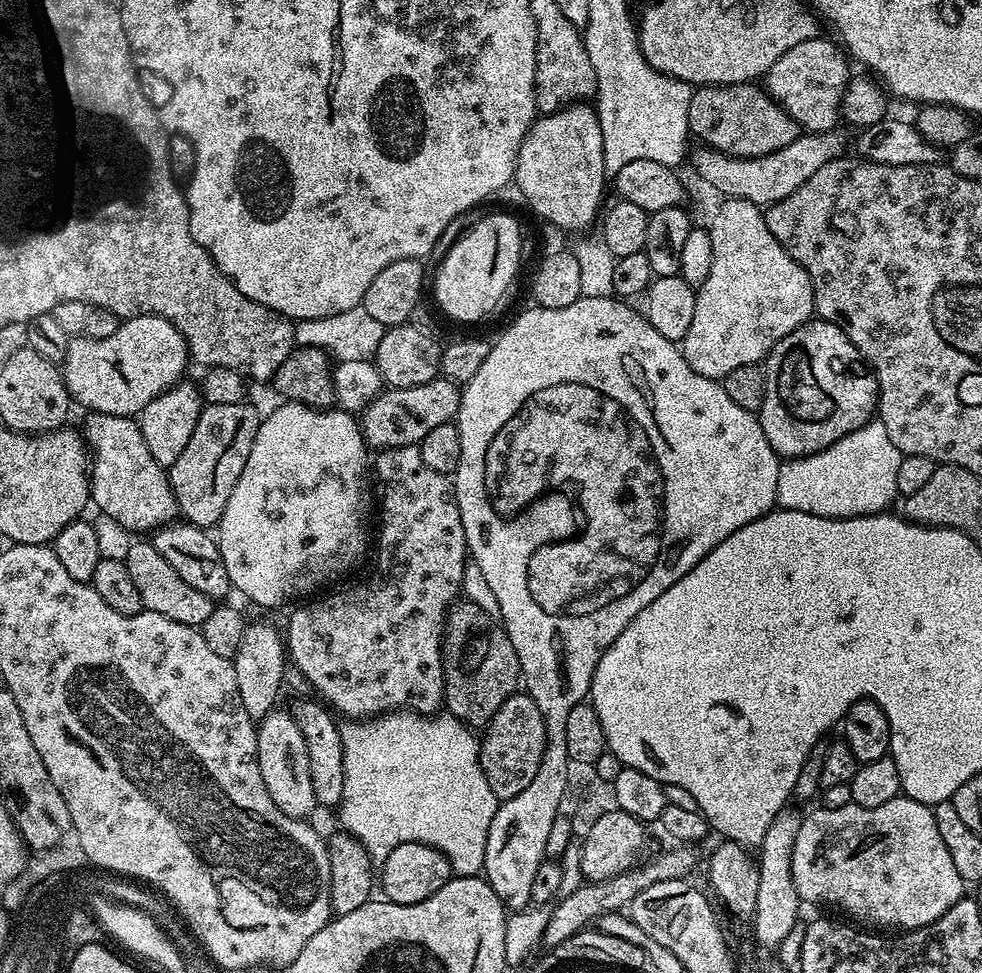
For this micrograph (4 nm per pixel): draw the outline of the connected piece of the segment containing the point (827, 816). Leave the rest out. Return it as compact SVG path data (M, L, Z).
M901 794L873 808L853 803L841 808L817 808L817 812L804 816L798 838L794 838L792 878L805 905L844 904L845 910L852 912L853 921L876 920L875 927L880 930L911 930L933 924L950 906L965 899L966 881L954 870L950 850L938 834L936 814L929 805Z

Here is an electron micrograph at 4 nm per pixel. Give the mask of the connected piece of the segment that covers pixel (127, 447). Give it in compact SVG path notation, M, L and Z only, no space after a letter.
M91 413L82 427L82 435L90 449L90 500L97 504L103 515L114 518L129 534L148 534L163 524L173 523L177 519L174 490L168 481L168 473L146 450L142 430L135 419L114 414Z

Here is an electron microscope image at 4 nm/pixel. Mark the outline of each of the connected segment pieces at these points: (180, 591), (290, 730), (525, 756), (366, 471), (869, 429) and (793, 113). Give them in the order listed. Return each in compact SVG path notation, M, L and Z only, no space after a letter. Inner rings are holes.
M140 538L137 542L129 543L128 553L123 560L126 570L130 570L130 578L134 581L134 587L142 597L145 609L154 614L162 614L162 618L170 618L174 622L201 626L209 618L214 607L214 601L206 594L194 590L187 582L178 578L178 573L170 567L170 562L154 550L154 546L147 539Z
M273 710L259 721L256 730L256 757L262 782L274 798L274 806L295 820L307 820L316 810L314 784L310 778L310 754L306 750L306 738L298 726L295 715L290 711Z
M524 690L513 692L510 698L506 698L506 702L502 702L502 706L498 706L498 714L490 718L487 728L483 729L479 745L482 774L486 774L486 782L490 782L490 790L494 790L497 801L503 802L514 798L514 794L522 794L527 784L534 782L534 773L546 750L546 726L542 714L538 714L538 706L534 706L534 698L530 698Z
M280 402L269 416L265 415L261 419L260 429L254 438L254 446L250 450L250 458L246 458L246 466L242 466L242 474L226 502L226 510L218 525L220 531L218 543L222 562L226 562L229 585L235 591L237 588L246 599L253 600L260 608L276 608L279 604L294 599L295 596L307 597L312 594L307 592L312 592L315 588L338 579L343 572L350 571L352 563L363 554L364 547L368 544L368 503L372 500L371 494L368 493L368 476L370 480L370 449L364 442L357 417L353 413L343 410L321 410L293 402Z
M873 418L858 430L846 434L828 448L809 456L794 456L785 459L778 470L776 503L786 510L798 510L822 518L854 518L873 516L875 512L891 509L892 499L897 499L898 462L902 453L892 447L890 434L879 418Z
M817 38L798 42L798 46L790 46L790 50L786 50L786 54L782 54L782 58L778 58L778 62L774 62L774 66L770 66L766 73L768 95L788 111L790 118L794 118L804 132L830 132L839 125L836 123L841 123L842 120L840 107L850 79L850 71L848 72L850 60L843 47L835 39L832 40Z

